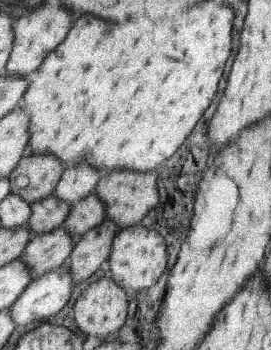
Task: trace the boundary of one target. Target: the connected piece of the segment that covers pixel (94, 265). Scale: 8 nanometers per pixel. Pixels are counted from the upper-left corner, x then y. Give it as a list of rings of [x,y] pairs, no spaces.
[[[105,219],[77,241],[67,262],[75,284],[87,281],[109,260],[119,229],[118,223]]]

